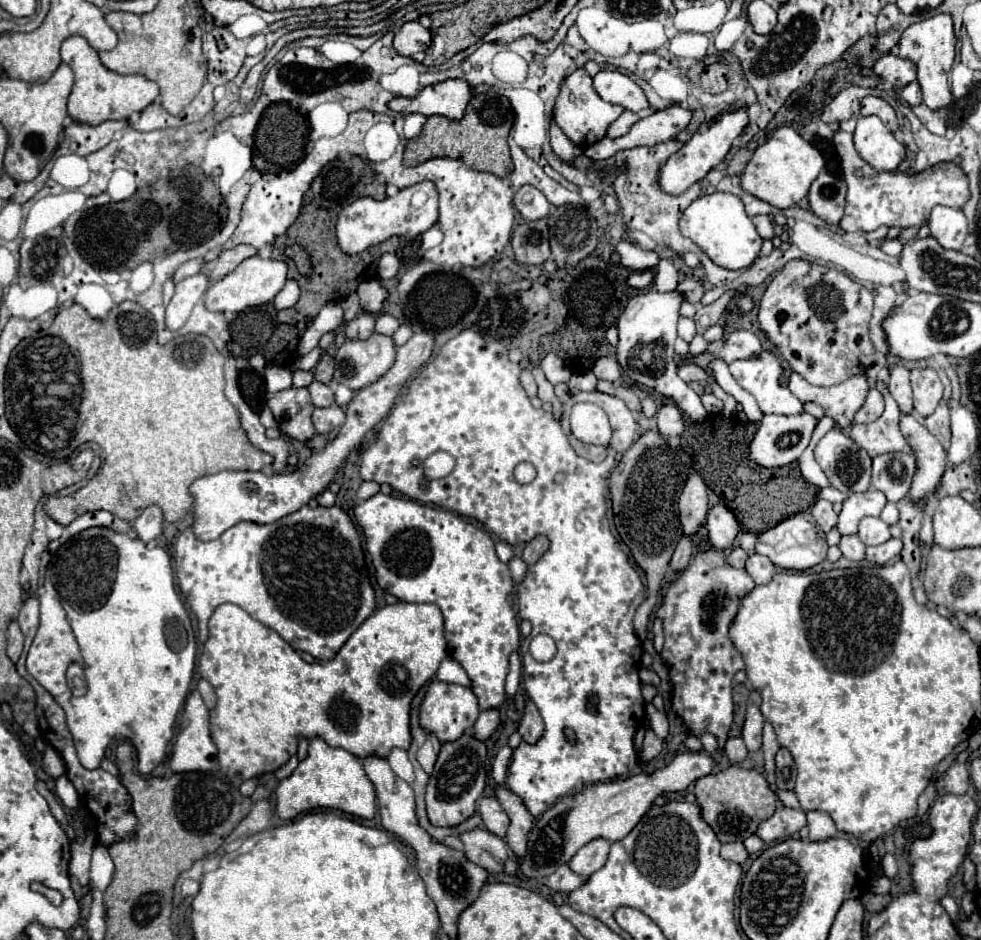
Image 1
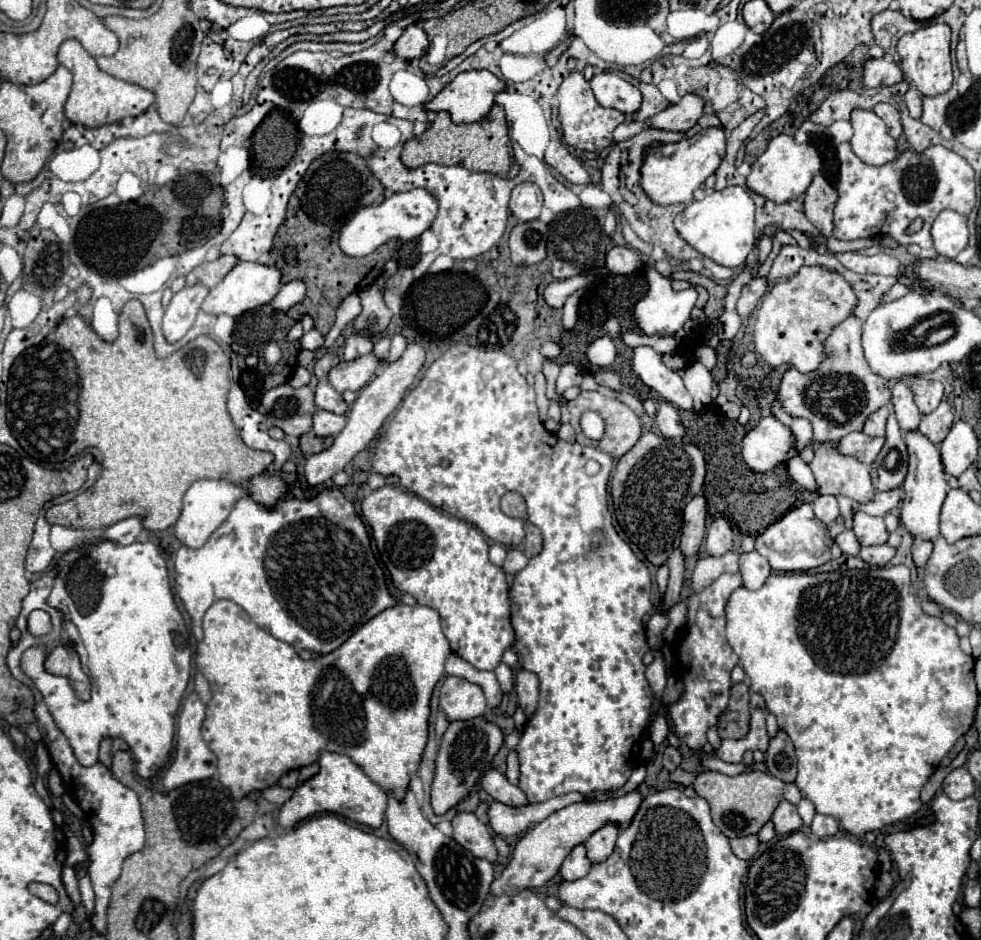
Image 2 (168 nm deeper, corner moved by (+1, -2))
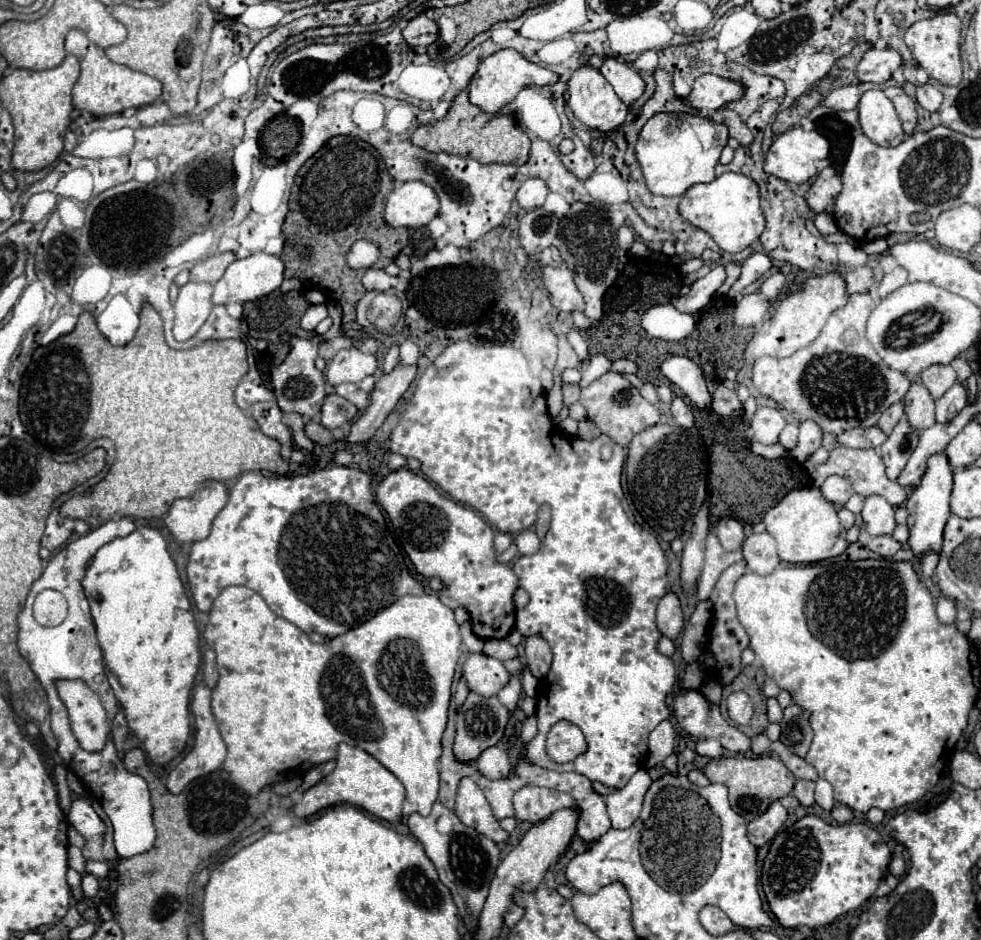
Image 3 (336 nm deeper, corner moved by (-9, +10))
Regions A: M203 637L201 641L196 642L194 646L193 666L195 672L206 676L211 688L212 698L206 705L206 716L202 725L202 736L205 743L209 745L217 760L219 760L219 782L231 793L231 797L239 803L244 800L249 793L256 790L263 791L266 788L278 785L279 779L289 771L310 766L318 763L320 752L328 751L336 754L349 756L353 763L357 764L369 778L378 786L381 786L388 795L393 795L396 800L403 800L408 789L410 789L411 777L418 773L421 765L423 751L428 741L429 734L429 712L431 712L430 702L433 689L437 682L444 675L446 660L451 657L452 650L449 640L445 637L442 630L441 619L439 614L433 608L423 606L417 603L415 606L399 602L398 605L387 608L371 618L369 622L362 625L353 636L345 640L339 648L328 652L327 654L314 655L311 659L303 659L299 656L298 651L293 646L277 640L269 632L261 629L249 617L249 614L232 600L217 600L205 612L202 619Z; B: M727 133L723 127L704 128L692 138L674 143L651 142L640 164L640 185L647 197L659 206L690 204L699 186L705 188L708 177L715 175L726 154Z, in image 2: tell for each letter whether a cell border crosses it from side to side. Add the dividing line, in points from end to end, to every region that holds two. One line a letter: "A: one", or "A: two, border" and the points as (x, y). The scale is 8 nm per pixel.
A: one
B: one

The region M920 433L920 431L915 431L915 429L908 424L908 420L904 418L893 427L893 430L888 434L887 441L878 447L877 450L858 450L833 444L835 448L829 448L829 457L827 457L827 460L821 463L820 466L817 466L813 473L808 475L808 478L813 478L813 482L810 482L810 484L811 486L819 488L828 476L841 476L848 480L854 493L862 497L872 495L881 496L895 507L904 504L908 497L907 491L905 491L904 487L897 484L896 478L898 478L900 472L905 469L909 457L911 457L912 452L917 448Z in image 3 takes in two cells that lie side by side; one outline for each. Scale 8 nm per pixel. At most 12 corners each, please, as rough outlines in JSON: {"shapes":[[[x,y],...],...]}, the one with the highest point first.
{"shapes":[[[900,420],[878,447],[896,481],[917,448],[920,431]],[[838,444],[808,478],[848,480],[862,497],[881,496],[895,507],[908,497],[888,478],[876,449]]]}

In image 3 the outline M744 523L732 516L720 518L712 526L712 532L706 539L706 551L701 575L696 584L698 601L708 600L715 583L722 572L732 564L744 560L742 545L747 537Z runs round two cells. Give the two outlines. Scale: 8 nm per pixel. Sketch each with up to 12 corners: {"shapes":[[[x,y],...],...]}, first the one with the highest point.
{"shapes":[[[732,516],[712,526],[721,546],[738,550],[747,537],[744,523]],[[717,535],[706,539],[697,600],[708,600],[722,572],[744,560],[741,548],[724,550]]]}

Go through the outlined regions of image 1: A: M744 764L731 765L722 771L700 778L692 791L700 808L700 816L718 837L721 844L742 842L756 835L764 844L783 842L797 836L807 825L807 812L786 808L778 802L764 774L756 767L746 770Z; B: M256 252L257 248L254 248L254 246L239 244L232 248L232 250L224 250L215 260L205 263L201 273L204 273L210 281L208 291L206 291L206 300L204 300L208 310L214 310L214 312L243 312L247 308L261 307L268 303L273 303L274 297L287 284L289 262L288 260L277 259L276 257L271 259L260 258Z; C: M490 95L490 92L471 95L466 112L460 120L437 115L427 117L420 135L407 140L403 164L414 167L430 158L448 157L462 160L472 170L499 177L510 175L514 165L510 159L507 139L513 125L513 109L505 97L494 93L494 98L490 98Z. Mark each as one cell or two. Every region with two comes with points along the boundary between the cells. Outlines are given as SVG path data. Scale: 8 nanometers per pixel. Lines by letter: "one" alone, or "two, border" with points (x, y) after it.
A: two, border (780, 804), (767, 818), (758, 824), (754, 831), (755, 834)
B: two, border (256, 255), (246, 257), (220, 279), (210, 282)
C: one

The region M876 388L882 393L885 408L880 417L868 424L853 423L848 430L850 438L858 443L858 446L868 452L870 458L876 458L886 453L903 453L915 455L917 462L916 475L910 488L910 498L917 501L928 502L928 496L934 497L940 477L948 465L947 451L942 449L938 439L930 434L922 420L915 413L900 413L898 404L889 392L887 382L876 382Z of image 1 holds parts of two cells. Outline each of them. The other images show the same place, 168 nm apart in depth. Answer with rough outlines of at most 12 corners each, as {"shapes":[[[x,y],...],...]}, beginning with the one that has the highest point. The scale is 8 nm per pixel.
{"shapes":[[[876,382],[885,408],[868,424],[853,423],[850,438],[870,458],[913,454],[899,432],[899,407],[887,382]],[[914,412],[899,432],[914,450],[910,498],[928,502],[947,468],[947,451]]]}

